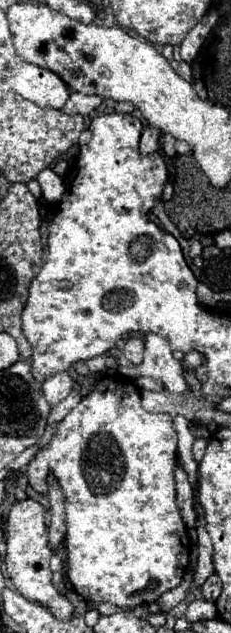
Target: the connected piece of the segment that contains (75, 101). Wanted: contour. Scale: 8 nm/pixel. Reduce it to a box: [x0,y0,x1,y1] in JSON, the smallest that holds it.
[62,93,102,115]

